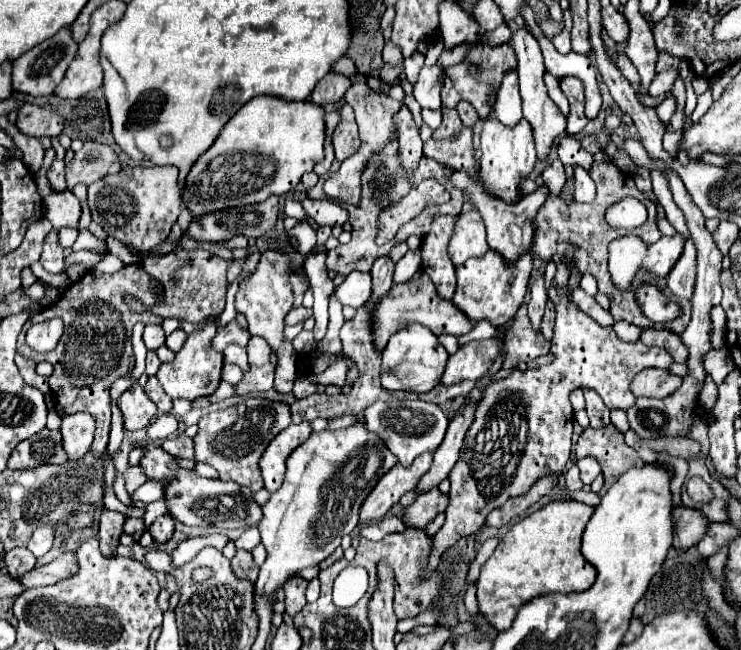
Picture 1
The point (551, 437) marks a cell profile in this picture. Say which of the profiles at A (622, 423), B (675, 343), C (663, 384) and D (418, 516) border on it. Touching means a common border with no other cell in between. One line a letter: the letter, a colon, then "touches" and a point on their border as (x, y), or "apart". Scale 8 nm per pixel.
A: touches (618, 408)
B: touches (659, 346)
C: touches (639, 372)
D: touches (448, 503)

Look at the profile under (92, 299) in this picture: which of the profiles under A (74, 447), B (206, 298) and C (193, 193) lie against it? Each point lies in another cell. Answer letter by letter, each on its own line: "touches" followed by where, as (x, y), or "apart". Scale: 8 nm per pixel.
A: touches (91, 417)
B: touches (155, 278)
C: apart

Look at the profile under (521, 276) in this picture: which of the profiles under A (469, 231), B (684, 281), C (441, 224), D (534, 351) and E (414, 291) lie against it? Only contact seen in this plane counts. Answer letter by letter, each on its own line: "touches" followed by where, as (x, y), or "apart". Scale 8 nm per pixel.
A: touches (473, 257)
B: apart
C: touches (456, 282)
D: touches (515, 312)
E: touches (463, 311)

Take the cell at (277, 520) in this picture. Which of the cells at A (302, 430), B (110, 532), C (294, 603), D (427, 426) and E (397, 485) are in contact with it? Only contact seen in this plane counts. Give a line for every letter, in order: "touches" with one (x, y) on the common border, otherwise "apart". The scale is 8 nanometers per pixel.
A: touches (286, 461)
B: apart
C: touches (290, 579)
D: touches (380, 438)
E: touches (370, 492)

